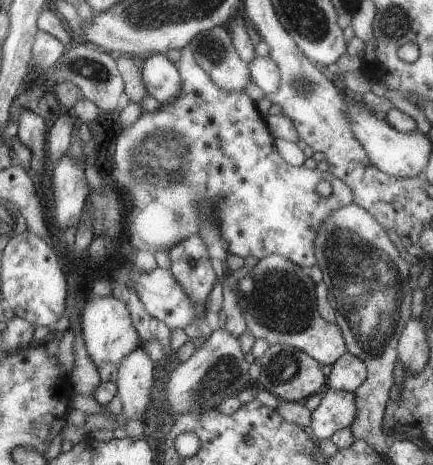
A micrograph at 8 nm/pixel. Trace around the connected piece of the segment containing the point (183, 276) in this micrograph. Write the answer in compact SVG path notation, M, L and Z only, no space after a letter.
M197 233L181 239L169 251L170 272L203 318L204 303L216 281L208 255Z

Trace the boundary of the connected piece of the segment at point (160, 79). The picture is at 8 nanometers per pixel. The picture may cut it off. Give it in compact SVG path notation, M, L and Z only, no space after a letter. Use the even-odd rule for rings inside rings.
M154 53L138 59L141 77L147 94L160 105L174 102L181 92L181 80L176 66L167 60L165 54Z

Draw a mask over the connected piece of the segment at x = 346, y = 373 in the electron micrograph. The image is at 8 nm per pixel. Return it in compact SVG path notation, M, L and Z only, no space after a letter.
M346 351L332 365L331 373L326 376L326 386L329 389L350 391L353 393L366 378L365 364L359 357L352 356Z

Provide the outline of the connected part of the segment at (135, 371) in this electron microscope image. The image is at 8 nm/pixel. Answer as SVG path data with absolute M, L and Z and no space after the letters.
M141 347L135 348L120 361L115 384L123 417L142 422L153 386L152 374L153 364Z

